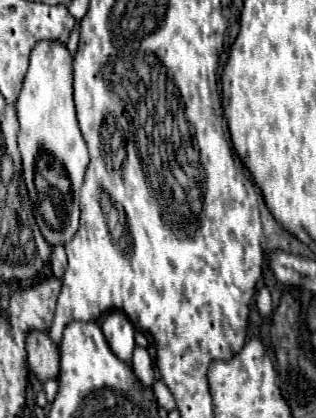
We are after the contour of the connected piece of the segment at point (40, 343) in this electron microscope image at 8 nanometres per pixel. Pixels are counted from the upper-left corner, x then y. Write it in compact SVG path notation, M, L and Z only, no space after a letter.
M28 331L26 335L26 353L28 353L28 367L34 375L42 381L58 375L58 345L52 343L46 331Z

